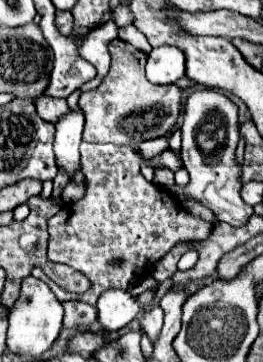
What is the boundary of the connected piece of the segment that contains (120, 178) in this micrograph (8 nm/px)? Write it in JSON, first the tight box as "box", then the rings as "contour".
{"box":[32,142,214,306],"contour":[[[82,142],[80,154],[88,192],[68,208],[62,206],[62,210],[48,220],[48,260],[72,266],[90,278],[92,286],[84,294],[72,294],[54,284],[40,268],[34,268],[32,274],[44,280],[58,300],[82,300],[96,306],[104,290],[127,290],[133,278],[145,276],[144,270],[148,271],[175,245],[205,240],[212,234],[214,224],[192,216],[172,194],[144,180],[138,166],[142,164],[140,156],[132,148]]]}

